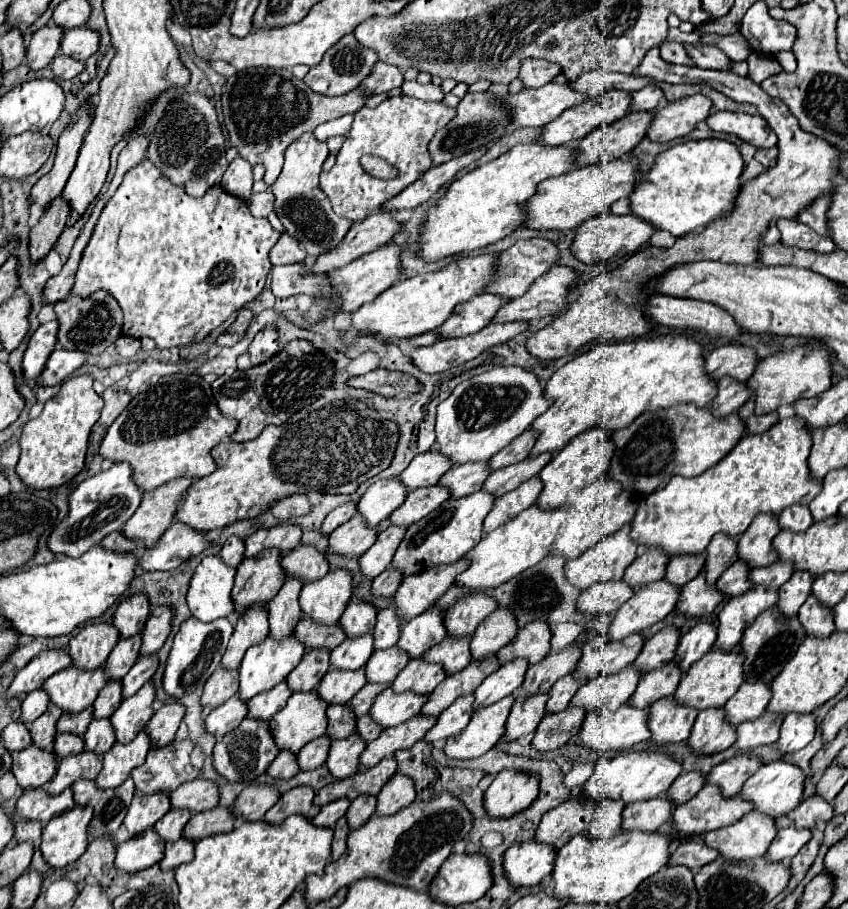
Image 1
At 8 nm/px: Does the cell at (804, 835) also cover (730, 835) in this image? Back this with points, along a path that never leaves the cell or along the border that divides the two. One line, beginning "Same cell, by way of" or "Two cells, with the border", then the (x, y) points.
Two cells, with the border (764, 856), (765, 852), (767, 851), (767, 848), (769, 848), (770, 846), (770, 843), (773, 842), (773, 840), (776, 838), (778, 830)

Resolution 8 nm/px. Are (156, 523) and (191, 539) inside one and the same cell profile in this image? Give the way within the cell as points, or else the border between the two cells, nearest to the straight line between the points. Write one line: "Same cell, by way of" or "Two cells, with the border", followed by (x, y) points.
Two cells, with the border (144, 550), (152, 548), (157, 544), (161, 536), (172, 526), (175, 520)

